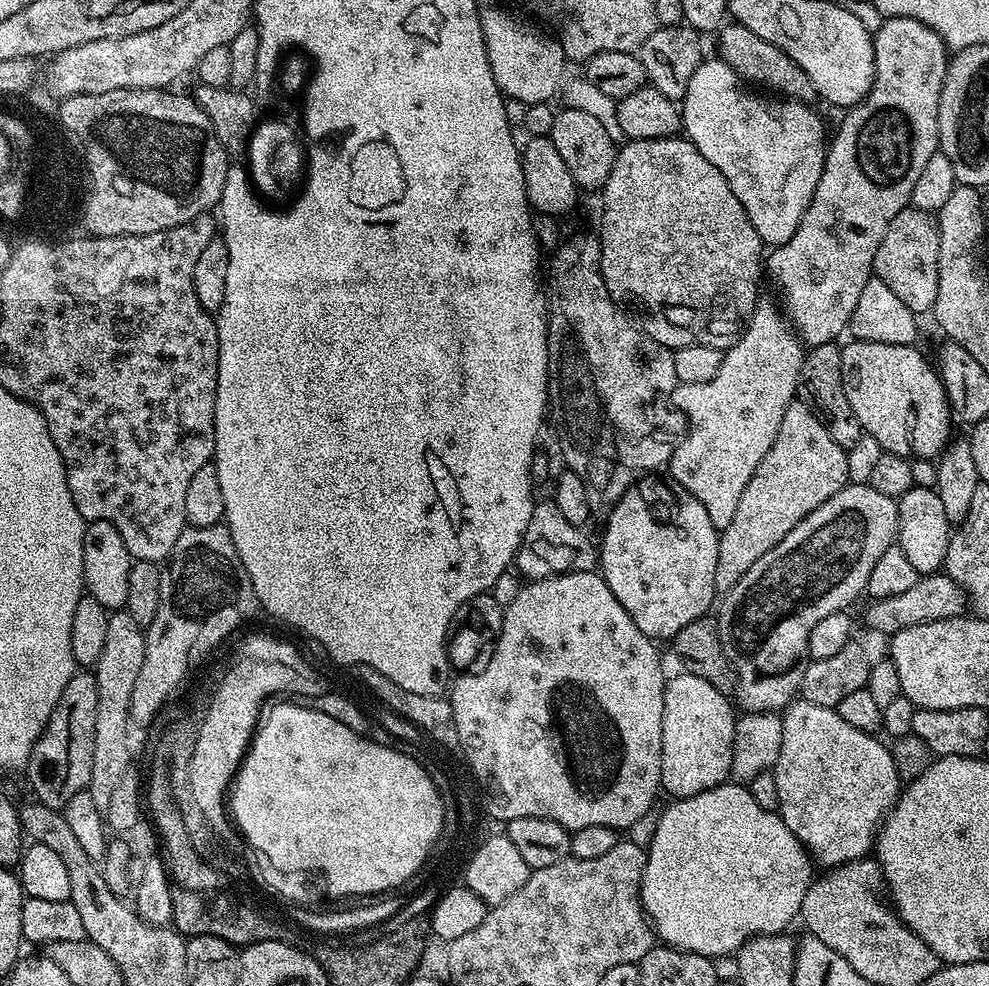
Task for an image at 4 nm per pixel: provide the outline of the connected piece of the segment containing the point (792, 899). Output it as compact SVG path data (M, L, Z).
M725 782L719 784L716 788L706 790L702 794L694 794L693 796L681 796L671 801L672 805L656 816L656 829L653 838L646 847L647 856L645 858L644 871L640 880L640 900L641 906L644 908L644 914L651 921L655 935L660 936L665 945L670 948L680 948L683 952L693 952L694 954L702 954L713 958L721 956L732 956L740 951L740 947L748 940L753 940L755 936L775 936L783 933L784 928L793 919L794 921L800 915L800 907L802 906L802 898L806 894L809 884L814 879L814 861L808 855L808 850L802 842L798 842L798 838L794 838L794 834L790 830L790 826L786 826L786 822L782 822L779 811L771 812L770 810L762 810L762 806L758 806L758 802L754 802L751 791L743 783Z

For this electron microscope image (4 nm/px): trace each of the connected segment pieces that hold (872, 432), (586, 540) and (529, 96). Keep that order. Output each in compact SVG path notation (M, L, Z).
M855 338L849 341L840 350L842 386L846 390L846 402L850 402L850 410L854 410L854 418L858 418L863 435L876 439L883 451L899 456L908 456L911 453L913 457L922 460L939 457L953 439L954 417L952 409L948 407L944 383L933 363L931 366L927 358L919 352L919 347L911 344L866 342Z
M551 499L544 500L541 504L540 501L533 503L530 522L526 526L526 534L522 538L520 548L516 551L515 571L520 571L525 576L523 579L528 582L550 578L551 576L570 574L571 572L593 571L598 564L598 548L594 543L593 537L591 540L584 531L585 529L581 525L566 522L565 516L558 510L558 506Z
M481 7L480 25L494 82L509 101L517 100L520 106L546 104L553 99L551 96L555 92L557 95L561 91L566 57L555 36L539 27L523 24L504 8Z

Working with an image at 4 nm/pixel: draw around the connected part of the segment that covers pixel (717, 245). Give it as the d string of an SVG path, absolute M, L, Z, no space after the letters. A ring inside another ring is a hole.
M680 134L666 138L650 138L649 140L628 140L617 151L616 161L610 170L610 178L603 186L602 195L604 195L604 213L600 216L600 229L598 229L600 273L606 282L606 290L611 294L613 300L623 302L625 305L637 304L640 307L640 312L644 315L644 321L642 320L644 333L650 338L654 338L654 342L673 350L695 344L727 350L740 341L744 325L756 310L758 299L756 291L760 288L760 276L762 280L762 269L766 264L766 245L758 238L758 230L754 230L754 226L750 226L750 218L746 214L742 202L738 202L738 198L734 198L734 190L730 190L730 182L726 182L726 178L722 178L718 166L710 166L710 162L706 162L706 158L702 158L698 146L694 146L691 140Z

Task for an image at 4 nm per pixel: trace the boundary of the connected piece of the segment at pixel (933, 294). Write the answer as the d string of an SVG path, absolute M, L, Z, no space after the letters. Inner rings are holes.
M911 206L903 208L882 234L882 246L874 254L872 271L875 279L886 282L890 290L905 306L917 314L931 313L938 298L938 250L940 229L933 213Z

